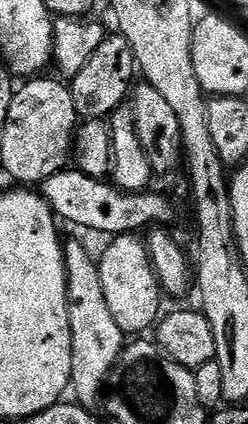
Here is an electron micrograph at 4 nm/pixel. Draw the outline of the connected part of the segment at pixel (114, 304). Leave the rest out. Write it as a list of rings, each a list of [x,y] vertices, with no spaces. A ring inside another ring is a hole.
[[[120,234],[112,237],[107,251],[98,255],[101,272],[101,288],[105,288],[105,304],[109,304],[109,312],[113,312],[113,320],[121,327],[124,335],[139,336],[142,330],[156,325],[161,317],[159,298],[161,287],[159,277],[151,265],[151,254],[147,243],[135,234]]]

